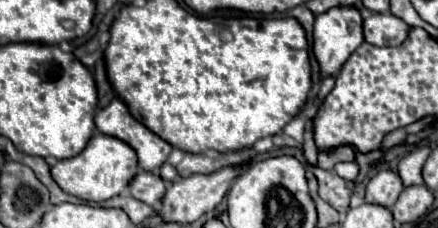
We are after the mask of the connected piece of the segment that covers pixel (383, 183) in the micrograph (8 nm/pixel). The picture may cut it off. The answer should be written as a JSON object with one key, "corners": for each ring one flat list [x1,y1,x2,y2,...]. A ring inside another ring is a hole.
{"corners":[[383,168,369,180,365,202,373,202,373,204,381,204,385,208,391,208,395,204,395,200,399,198,399,194,403,192,403,188,405,186,403,186,399,174,389,168]]}

